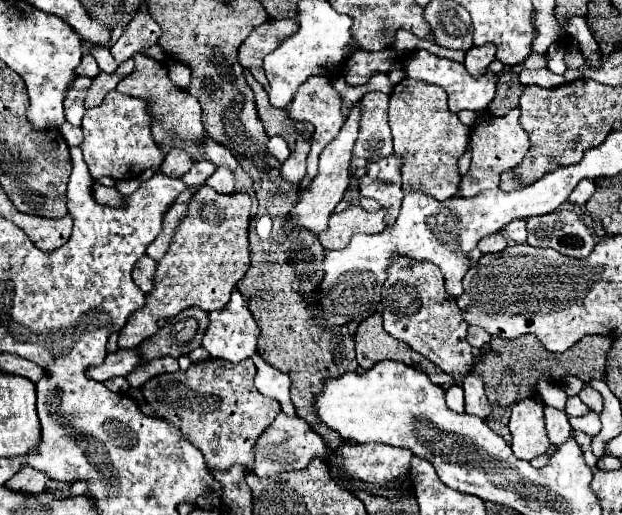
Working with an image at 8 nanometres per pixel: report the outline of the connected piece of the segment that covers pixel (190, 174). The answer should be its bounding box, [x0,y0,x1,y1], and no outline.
[181,159,217,187]

